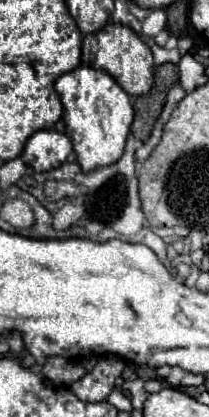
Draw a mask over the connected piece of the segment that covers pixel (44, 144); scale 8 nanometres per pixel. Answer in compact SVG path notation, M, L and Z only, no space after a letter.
M38 130L30 136L26 146L28 154L24 148L20 158L28 162L36 172L46 172L62 166L72 152L72 140L56 130Z

